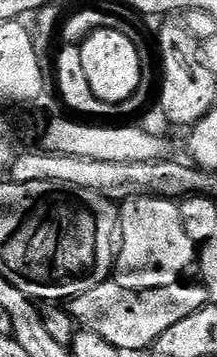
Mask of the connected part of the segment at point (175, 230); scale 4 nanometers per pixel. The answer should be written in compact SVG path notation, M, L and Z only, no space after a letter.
M128 198L119 206L119 245L112 281L128 290L154 290L182 281L199 258L199 246L183 228L180 205L172 198Z

